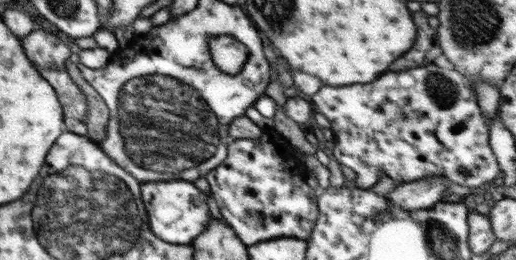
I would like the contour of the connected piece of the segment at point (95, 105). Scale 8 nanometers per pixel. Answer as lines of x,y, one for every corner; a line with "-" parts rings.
68,60
67,71
71,74
72,80
84,93
88,103
87,137
94,142
100,143
107,133
107,122
109,121
109,108
100,97
100,94
92,88
91,84
83,77
81,70
76,63

